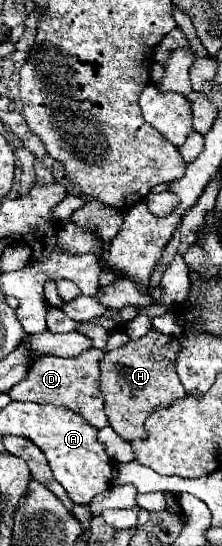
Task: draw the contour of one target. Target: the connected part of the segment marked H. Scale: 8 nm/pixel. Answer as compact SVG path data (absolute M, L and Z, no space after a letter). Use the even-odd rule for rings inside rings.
M149 329L139 341L129 341L121 349L107 351L101 361L101 393L105 397L105 411L113 431L127 443L145 439L145 419L155 407L169 407L183 399L185 391L175 371L175 357L179 353L177 337Z

